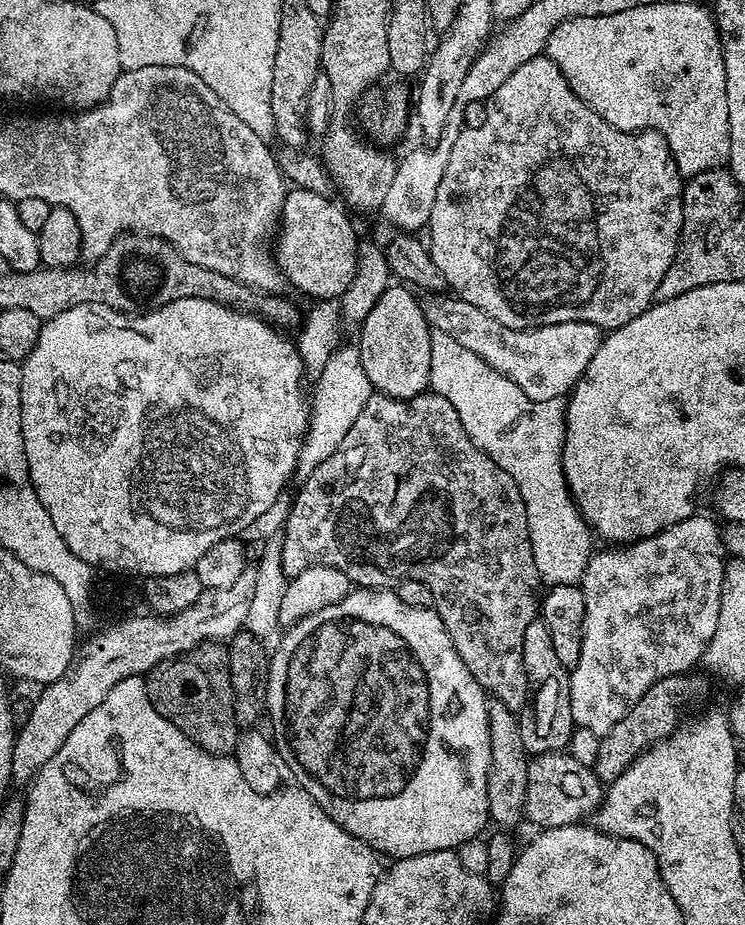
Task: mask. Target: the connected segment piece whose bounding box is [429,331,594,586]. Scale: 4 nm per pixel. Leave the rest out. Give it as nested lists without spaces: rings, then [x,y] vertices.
[[[432,332],[430,342],[430,374],[429,385],[431,391],[436,392],[454,410],[458,410],[458,418],[470,434],[470,438],[481,448],[485,454],[518,486],[522,494],[522,502],[526,506],[526,522],[530,530],[530,546],[534,550],[534,566],[538,566],[541,585],[551,586],[554,584],[579,584],[584,577],[584,571],[588,565],[588,559],[594,551],[594,533],[580,515],[580,509],[572,498],[572,492],[564,477],[562,466],[562,450],[564,449],[564,418],[566,415],[566,404],[563,399],[547,400],[538,402],[526,398],[522,390],[510,378],[506,378],[494,366],[490,366],[474,350],[468,350],[454,338],[445,332]]]

